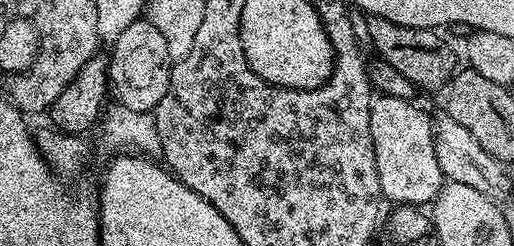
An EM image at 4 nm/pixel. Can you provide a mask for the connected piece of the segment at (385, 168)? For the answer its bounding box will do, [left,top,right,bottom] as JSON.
[370,94,445,205]

